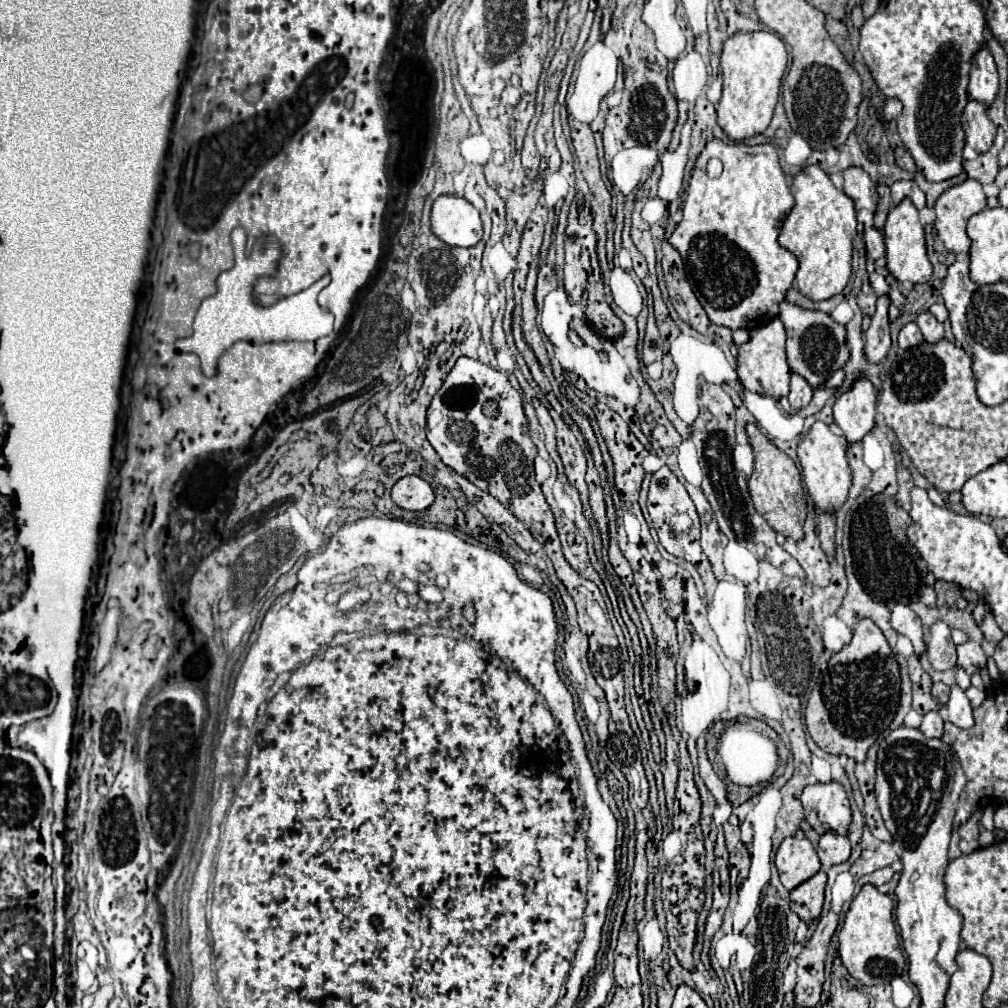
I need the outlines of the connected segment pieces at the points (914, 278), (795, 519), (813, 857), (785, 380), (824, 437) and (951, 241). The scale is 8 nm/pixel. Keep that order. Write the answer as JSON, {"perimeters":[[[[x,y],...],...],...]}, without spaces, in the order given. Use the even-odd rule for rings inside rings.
{"perimeters":[[[[901,200],[895,208],[889,210],[885,222],[885,248],[887,248],[887,270],[895,276],[895,280],[921,284],[931,278],[933,268],[925,252],[923,224],[919,222],[917,208],[911,204],[911,200]]],[[[753,422],[747,424],[747,436],[749,436],[749,444],[755,452],[755,470],[747,482],[755,510],[767,520],[767,524],[775,532],[789,536],[793,540],[801,540],[803,538],[803,522],[807,516],[807,500],[805,500],[805,492],[801,488],[801,476],[799,476],[795,462],[785,452],[781,452],[757,428],[757,424],[753,424]]],[[[801,834],[787,836],[781,842],[781,846],[779,846],[777,854],[775,854],[775,866],[779,870],[781,884],[787,890],[793,890],[799,884],[807,882],[821,868],[815,848]]],[[[773,318],[765,326],[753,328],[751,338],[739,346],[737,374],[739,374],[741,384],[751,392],[757,392],[763,396],[773,396],[773,398],[781,398],[781,396],[789,394],[791,370],[785,360],[785,330],[783,330],[783,322],[779,318]]],[[[817,420],[809,428],[807,436],[797,446],[797,456],[799,456],[801,468],[803,468],[805,488],[811,496],[815,508],[821,510],[821,512],[833,512],[847,500],[847,492],[849,492],[849,486],[851,486],[851,470],[849,470],[849,464],[847,464],[847,458],[845,458],[845,448],[847,448],[845,438],[835,436],[829,430],[829,426],[821,420]]],[[[965,180],[963,184],[947,188],[935,204],[935,230],[951,252],[969,252],[969,238],[965,232],[967,220],[987,208],[985,194],[977,180]]]]}

